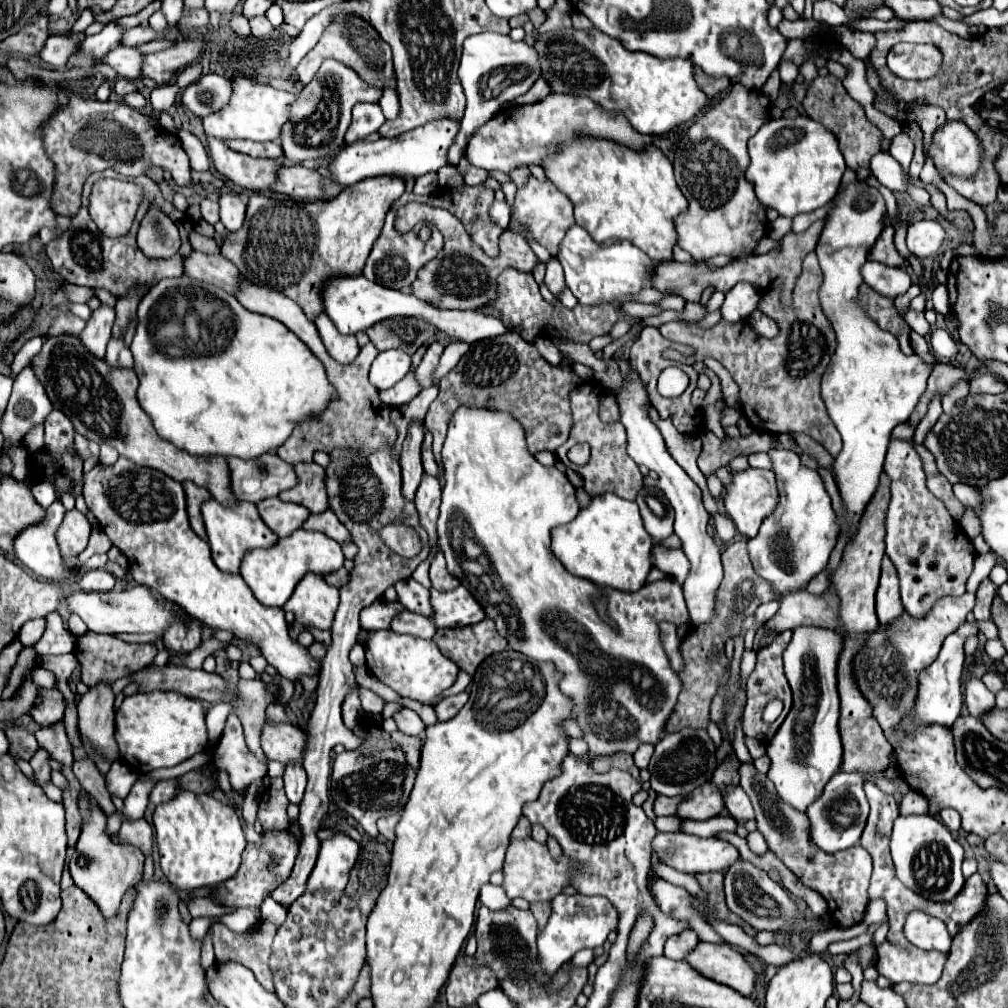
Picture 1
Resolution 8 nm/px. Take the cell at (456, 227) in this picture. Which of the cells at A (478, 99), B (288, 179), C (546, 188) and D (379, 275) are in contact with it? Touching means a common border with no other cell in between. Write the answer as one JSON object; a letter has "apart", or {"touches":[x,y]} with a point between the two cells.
{"A":"apart","B":"apart","C":{"touches":[518,233]},"D":{"touches":[420,270]}}

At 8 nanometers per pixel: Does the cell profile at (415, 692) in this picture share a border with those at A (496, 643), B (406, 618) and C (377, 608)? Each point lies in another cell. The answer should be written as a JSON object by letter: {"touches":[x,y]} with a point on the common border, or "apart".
{"A":{"touches":[444,654]},"B":{"touches":[410,634]},"C":{"touches":[378,629]}}

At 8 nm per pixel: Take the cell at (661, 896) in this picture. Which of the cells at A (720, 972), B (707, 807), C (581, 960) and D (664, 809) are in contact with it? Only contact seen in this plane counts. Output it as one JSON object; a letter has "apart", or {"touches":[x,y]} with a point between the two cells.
{"A":{"touches":[711,941]},"B":"apart","C":"apart","D":"apart"}

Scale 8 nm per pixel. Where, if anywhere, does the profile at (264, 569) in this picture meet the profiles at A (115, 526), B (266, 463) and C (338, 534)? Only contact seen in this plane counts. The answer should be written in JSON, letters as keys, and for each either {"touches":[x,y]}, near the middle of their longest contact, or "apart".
{"A":{"touches":[255,595]},"B":"apart","C":{"touches":[323,534]}}

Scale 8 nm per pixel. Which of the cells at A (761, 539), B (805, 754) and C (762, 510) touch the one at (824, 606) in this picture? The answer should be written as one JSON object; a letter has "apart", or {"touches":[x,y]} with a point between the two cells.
{"A":{"touches":[792,592]},"B":{"touches":[812,625]},"C":"apart"}

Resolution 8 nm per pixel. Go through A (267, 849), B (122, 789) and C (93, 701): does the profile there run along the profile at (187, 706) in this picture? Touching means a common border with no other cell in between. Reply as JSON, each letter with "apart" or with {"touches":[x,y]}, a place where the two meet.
{"A":"apart","B":{"touches":[127,762]},"C":{"touches":[114,736]}}

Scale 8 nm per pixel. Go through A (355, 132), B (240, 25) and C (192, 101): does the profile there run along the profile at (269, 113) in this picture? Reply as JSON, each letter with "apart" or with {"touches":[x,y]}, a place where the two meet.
{"A":"apart","B":"apart","C":{"touches":[222,106]}}

